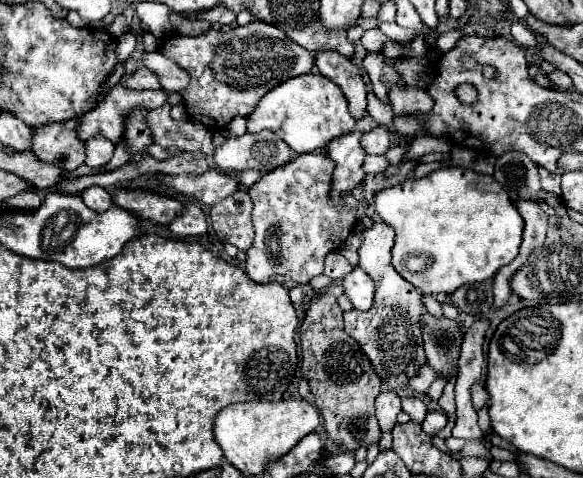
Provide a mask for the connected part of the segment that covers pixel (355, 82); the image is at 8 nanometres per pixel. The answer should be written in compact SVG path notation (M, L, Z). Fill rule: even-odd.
M318 52L316 58L316 66L320 70L322 76L330 78L334 84L340 86L340 90L344 92L346 100L348 100L348 108L350 114L356 120L362 120L368 112L366 112L366 86L364 80L358 72L358 68L344 56L340 56L338 52Z

